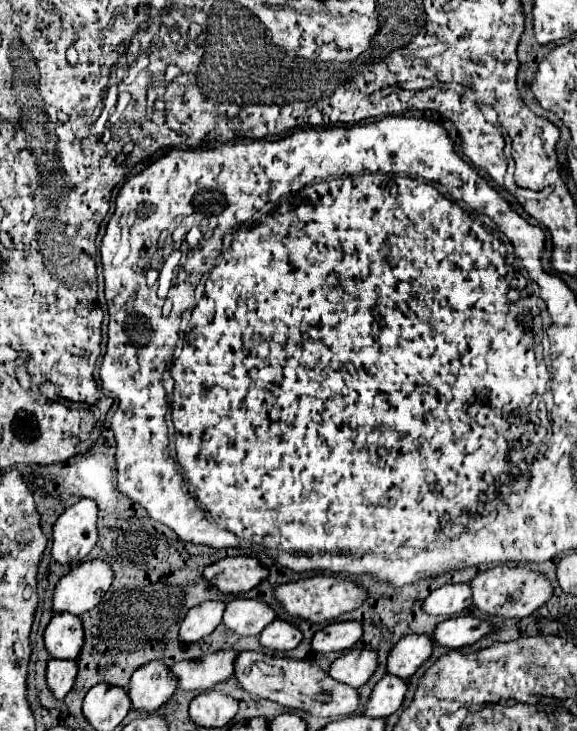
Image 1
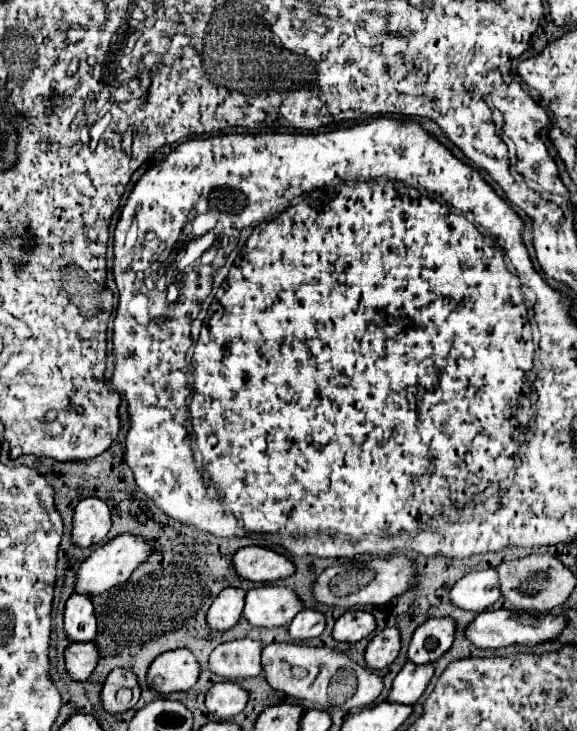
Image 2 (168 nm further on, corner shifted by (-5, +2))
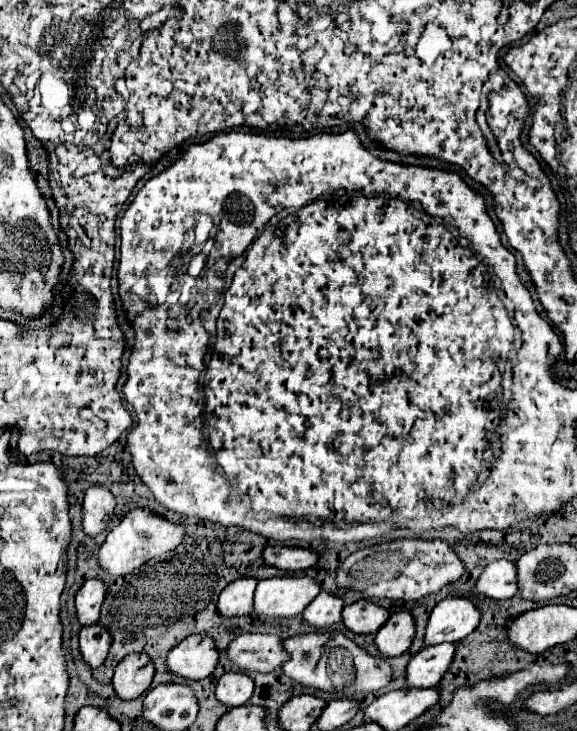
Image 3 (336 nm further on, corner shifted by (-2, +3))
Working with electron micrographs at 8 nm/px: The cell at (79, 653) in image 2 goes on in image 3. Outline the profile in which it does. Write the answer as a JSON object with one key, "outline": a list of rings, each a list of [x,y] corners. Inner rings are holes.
{"outline":[[[83,626],[79,632],[79,650],[81,658],[87,666],[99,668],[99,664],[107,658],[107,650],[111,646],[111,636],[103,626]]]}

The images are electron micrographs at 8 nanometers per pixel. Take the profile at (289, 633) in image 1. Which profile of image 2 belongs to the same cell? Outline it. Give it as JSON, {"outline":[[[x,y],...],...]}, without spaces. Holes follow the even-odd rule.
{"outline":[[[304,609],[290,623],[290,637],[292,641],[308,641],[318,637],[324,631],[324,627],[326,627],[324,613],[316,609]]]}

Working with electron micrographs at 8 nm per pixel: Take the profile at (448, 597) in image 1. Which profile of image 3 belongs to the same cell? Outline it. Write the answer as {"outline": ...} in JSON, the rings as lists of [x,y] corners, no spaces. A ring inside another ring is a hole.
{"outline":[[[509,560],[491,562],[475,582],[475,590],[487,598],[507,600],[517,594],[515,564]]]}

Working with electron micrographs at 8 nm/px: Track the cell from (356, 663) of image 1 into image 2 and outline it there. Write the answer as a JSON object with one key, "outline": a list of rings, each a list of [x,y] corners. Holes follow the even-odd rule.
{"outline":[[[386,627],[378,631],[368,649],[366,649],[366,665],[372,669],[386,669],[396,657],[402,647],[398,627]]]}

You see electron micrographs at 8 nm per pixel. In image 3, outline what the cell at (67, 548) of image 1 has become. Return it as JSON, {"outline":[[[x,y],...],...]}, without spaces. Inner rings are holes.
{"outline":[[[91,486],[83,498],[83,532],[87,536],[97,536],[107,528],[113,516],[115,498],[103,486]]]}

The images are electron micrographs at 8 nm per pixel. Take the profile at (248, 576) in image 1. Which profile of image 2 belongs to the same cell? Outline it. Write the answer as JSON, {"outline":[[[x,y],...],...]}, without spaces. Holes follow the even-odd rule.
{"outline":[[[244,547],[234,555],[234,569],[240,577],[256,583],[272,583],[290,577],[296,569],[280,553],[266,547]]]}

